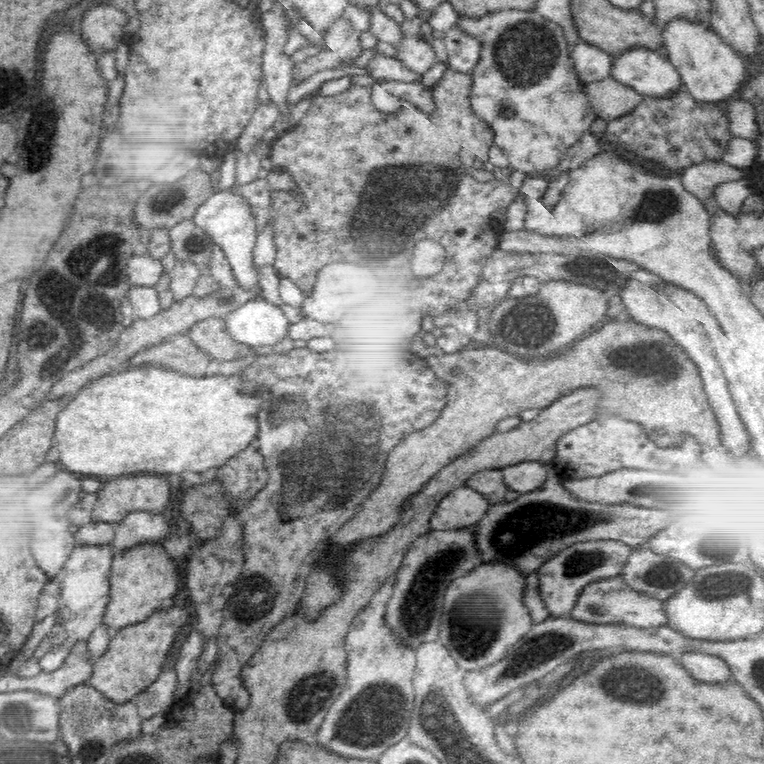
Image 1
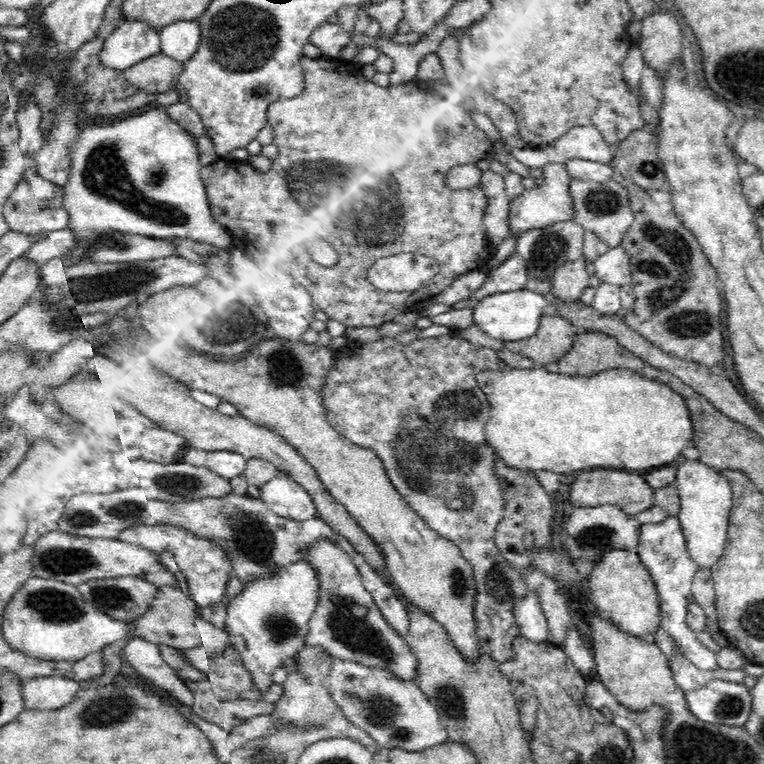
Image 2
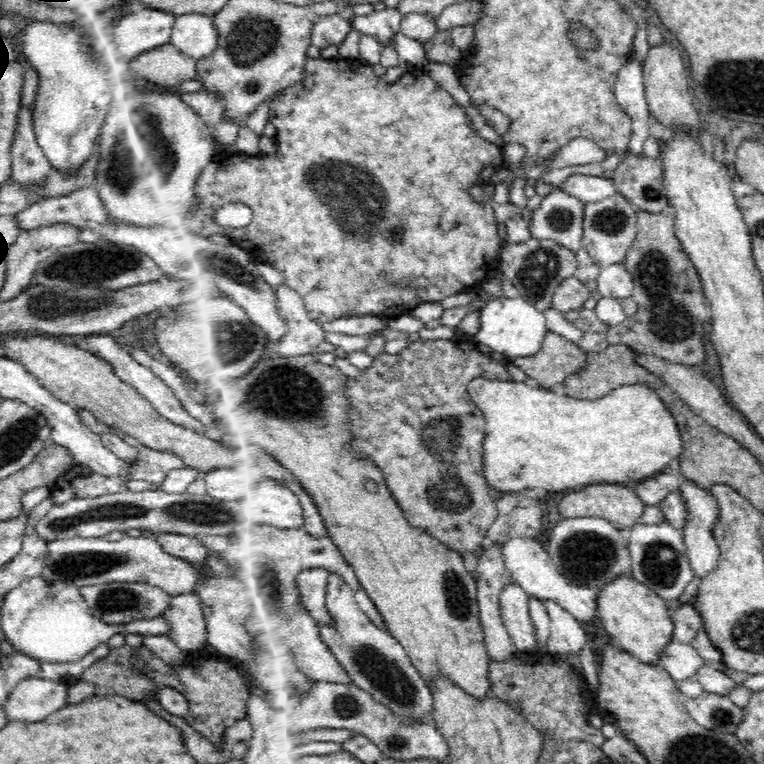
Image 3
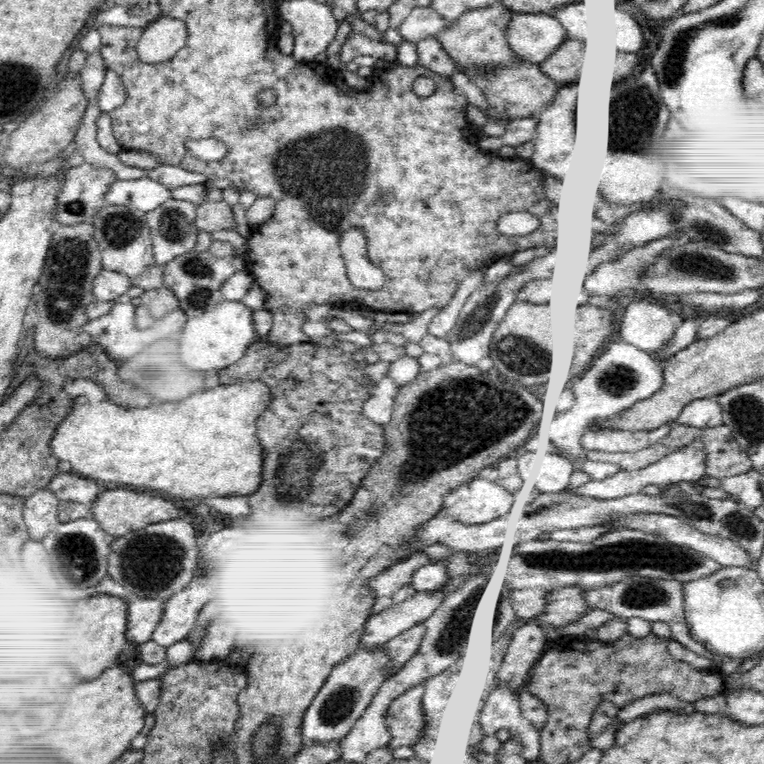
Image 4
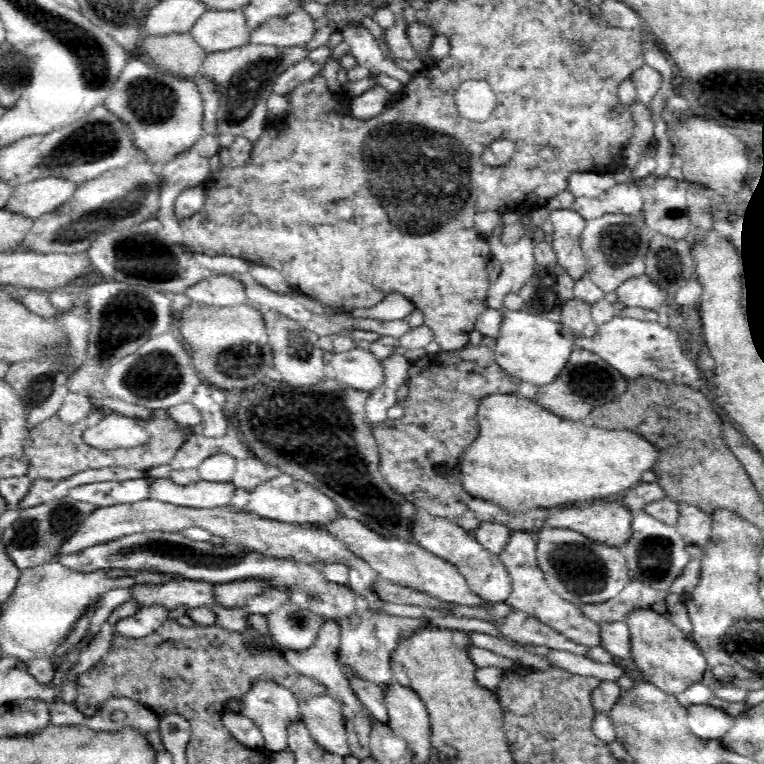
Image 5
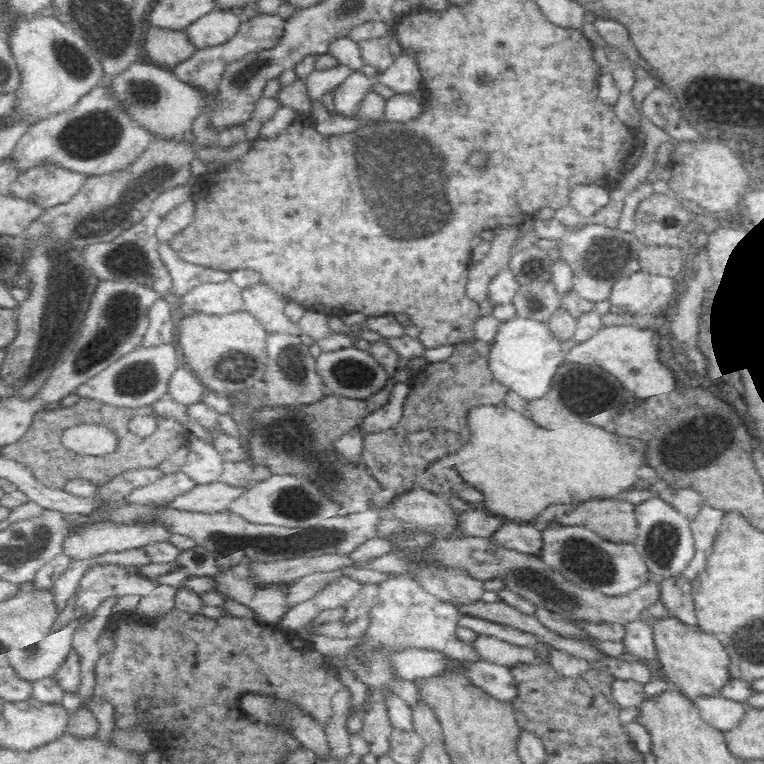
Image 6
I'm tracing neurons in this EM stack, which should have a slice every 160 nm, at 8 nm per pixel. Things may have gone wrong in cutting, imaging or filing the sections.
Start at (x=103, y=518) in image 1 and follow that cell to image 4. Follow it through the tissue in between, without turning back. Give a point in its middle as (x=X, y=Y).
(x=118, y=510)

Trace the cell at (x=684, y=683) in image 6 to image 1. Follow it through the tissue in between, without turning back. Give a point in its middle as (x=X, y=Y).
(x=140, y=578)

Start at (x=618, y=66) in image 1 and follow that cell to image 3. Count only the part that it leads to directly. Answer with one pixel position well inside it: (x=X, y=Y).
(x=146, y=30)

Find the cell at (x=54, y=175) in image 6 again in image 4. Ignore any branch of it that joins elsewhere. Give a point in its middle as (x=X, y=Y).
(x=761, y=219)

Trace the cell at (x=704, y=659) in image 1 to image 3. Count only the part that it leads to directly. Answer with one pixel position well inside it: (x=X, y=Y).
(x=32, y=700)

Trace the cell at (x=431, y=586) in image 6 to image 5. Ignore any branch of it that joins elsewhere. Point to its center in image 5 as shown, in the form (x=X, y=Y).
(x=410, y=565)

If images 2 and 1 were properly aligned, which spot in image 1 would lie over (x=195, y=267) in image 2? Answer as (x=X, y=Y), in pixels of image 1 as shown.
(x=547, y=265)

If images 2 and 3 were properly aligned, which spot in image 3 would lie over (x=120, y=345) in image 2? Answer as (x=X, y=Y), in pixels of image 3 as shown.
(x=130, y=359)

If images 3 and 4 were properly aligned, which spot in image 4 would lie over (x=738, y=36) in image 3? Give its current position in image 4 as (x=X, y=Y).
(x=3, y=40)

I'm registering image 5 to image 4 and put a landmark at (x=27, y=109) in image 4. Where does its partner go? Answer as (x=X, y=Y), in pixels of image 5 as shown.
(x=714, y=114)

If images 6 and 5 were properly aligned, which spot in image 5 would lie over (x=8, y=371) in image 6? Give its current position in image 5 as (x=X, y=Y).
(x=22, y=366)

